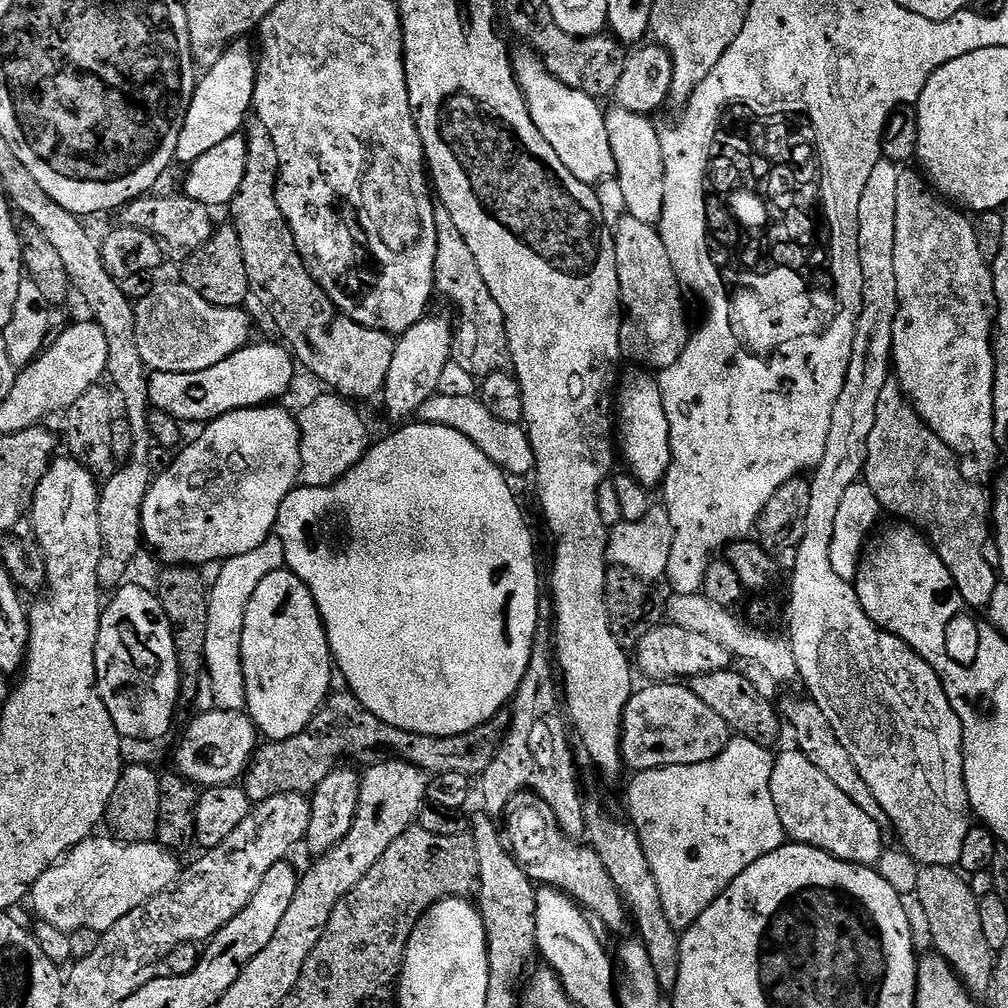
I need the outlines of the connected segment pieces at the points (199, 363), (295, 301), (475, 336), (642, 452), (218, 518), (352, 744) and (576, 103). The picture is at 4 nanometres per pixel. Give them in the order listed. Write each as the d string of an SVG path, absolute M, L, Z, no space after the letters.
M182 282L153 283L146 298L135 301L136 341L145 368L152 372L197 372L218 366L253 339L252 320L243 307L219 308Z
M255 114L247 117L242 128L246 142L246 174L242 178L242 186L238 186L238 194L234 194L230 211L232 211L231 227L236 229L238 242L242 246L242 258L246 258L246 278L248 291L272 315L276 328L281 332L283 343L294 353L301 365L305 364L324 384L329 384L331 391L352 402L368 400L371 396L379 397L384 391L386 374L390 374L390 362L394 362L396 340L388 332L379 332L373 328L354 322L346 314L342 314L330 302L330 298L318 286L318 282L306 270L304 259L296 248L290 226L282 214L276 201L276 183L280 177L278 150L274 146L274 138L270 138L270 130L262 126Z
M437 206L434 210L434 222L438 232L434 288L456 307L452 360L462 366L462 370L477 378L483 378L492 372L503 372L511 365L512 355L506 338L506 322L502 310L498 307L498 302L494 302L494 294L490 294L490 286L486 286L486 278L482 278L482 270L478 270L474 254L470 254L470 246L466 246L462 234L458 234L458 226L454 226L450 210Z
M639 366L626 368L619 373L618 395L614 400L614 428L618 433L618 444L624 447L624 460L628 463L630 475L649 490L659 489L672 461L670 422L666 422L660 382L651 371Z
M261 406L258 408L239 408L233 412L226 413L225 416L218 416L207 425L208 428L188 449L185 447L179 453L180 457L165 470L164 473L157 475L152 482L152 488L146 494L146 502L142 506L142 533L143 539L161 556L168 566L199 566L206 562L215 560L226 562L238 554L246 554L249 550L255 550L262 546L268 536L273 535L278 510L282 510L282 502L292 493L292 489L297 487L300 480L300 463L302 454L300 453L300 422L295 415L291 416L284 408L280 406Z
M336 690L316 711L305 732L294 734L294 738L289 740L264 742L257 747L243 774L242 787L254 802L263 802L287 792L312 794L319 783L343 761L340 760L343 756L356 756L360 763L356 764L360 766L401 760L418 766L432 776L455 772L478 778L496 757L509 723L509 713L502 710L466 734L414 734L410 730L382 722L382 718L370 714L370 710L366 710L366 706L362 706L362 702L358 702L358 698L351 692Z
M531 50L515 53L512 71L524 95L530 118L534 126L554 146L554 154L562 158L562 166L578 178L578 182L598 185L603 180L611 180L616 175L614 150L610 150L610 138L606 134L605 109L599 108L597 97L582 94L566 86L544 65L543 60Z

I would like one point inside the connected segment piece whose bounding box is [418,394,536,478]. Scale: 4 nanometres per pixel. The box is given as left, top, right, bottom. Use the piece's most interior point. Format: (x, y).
(507, 445)

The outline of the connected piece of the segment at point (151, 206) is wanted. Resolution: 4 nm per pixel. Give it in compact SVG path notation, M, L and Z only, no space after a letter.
M145 194L138 199L125 204L119 213L121 225L146 230L154 239L160 241L167 259L183 262L189 260L205 242L212 237L214 223L213 213L203 204L194 202L190 197L177 194L177 196L156 196L157 194Z

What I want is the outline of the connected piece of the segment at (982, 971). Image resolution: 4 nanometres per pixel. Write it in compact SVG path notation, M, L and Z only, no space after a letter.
M921 867L918 874L915 899L920 899L920 908L924 911L924 920L928 923L928 932L932 935L935 951L956 972L969 993L987 993L992 987L992 969L994 954L986 946L982 934L982 922L978 915L979 899L971 892L969 881L955 867Z

